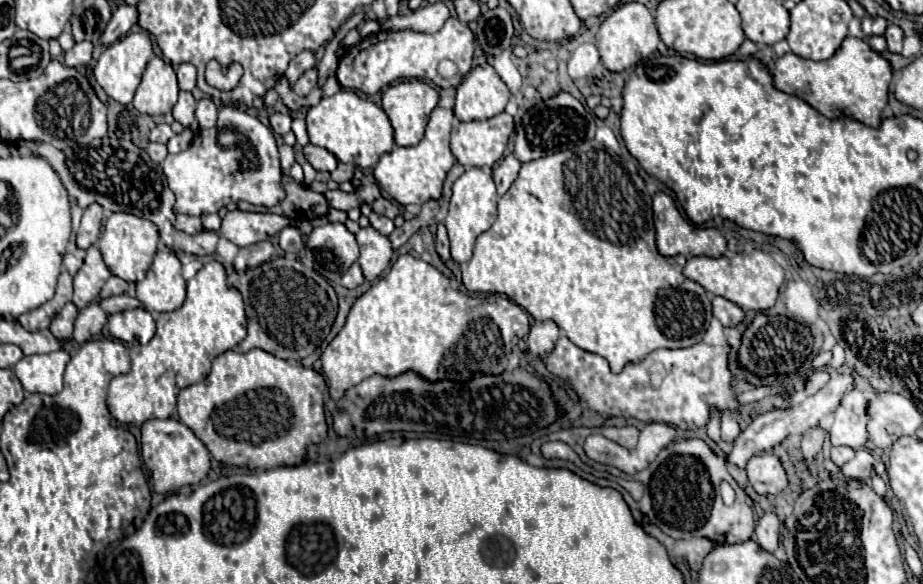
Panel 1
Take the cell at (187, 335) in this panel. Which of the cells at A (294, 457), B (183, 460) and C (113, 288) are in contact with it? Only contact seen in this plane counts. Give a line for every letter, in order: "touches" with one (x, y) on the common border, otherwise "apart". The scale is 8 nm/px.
A: touches (203, 378)
B: touches (156, 418)
C: apart

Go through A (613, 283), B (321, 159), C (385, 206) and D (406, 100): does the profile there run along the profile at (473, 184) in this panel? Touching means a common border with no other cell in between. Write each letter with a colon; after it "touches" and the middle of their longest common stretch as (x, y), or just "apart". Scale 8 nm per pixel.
A: touches (483, 232)
B: apart
C: apart
D: apart

